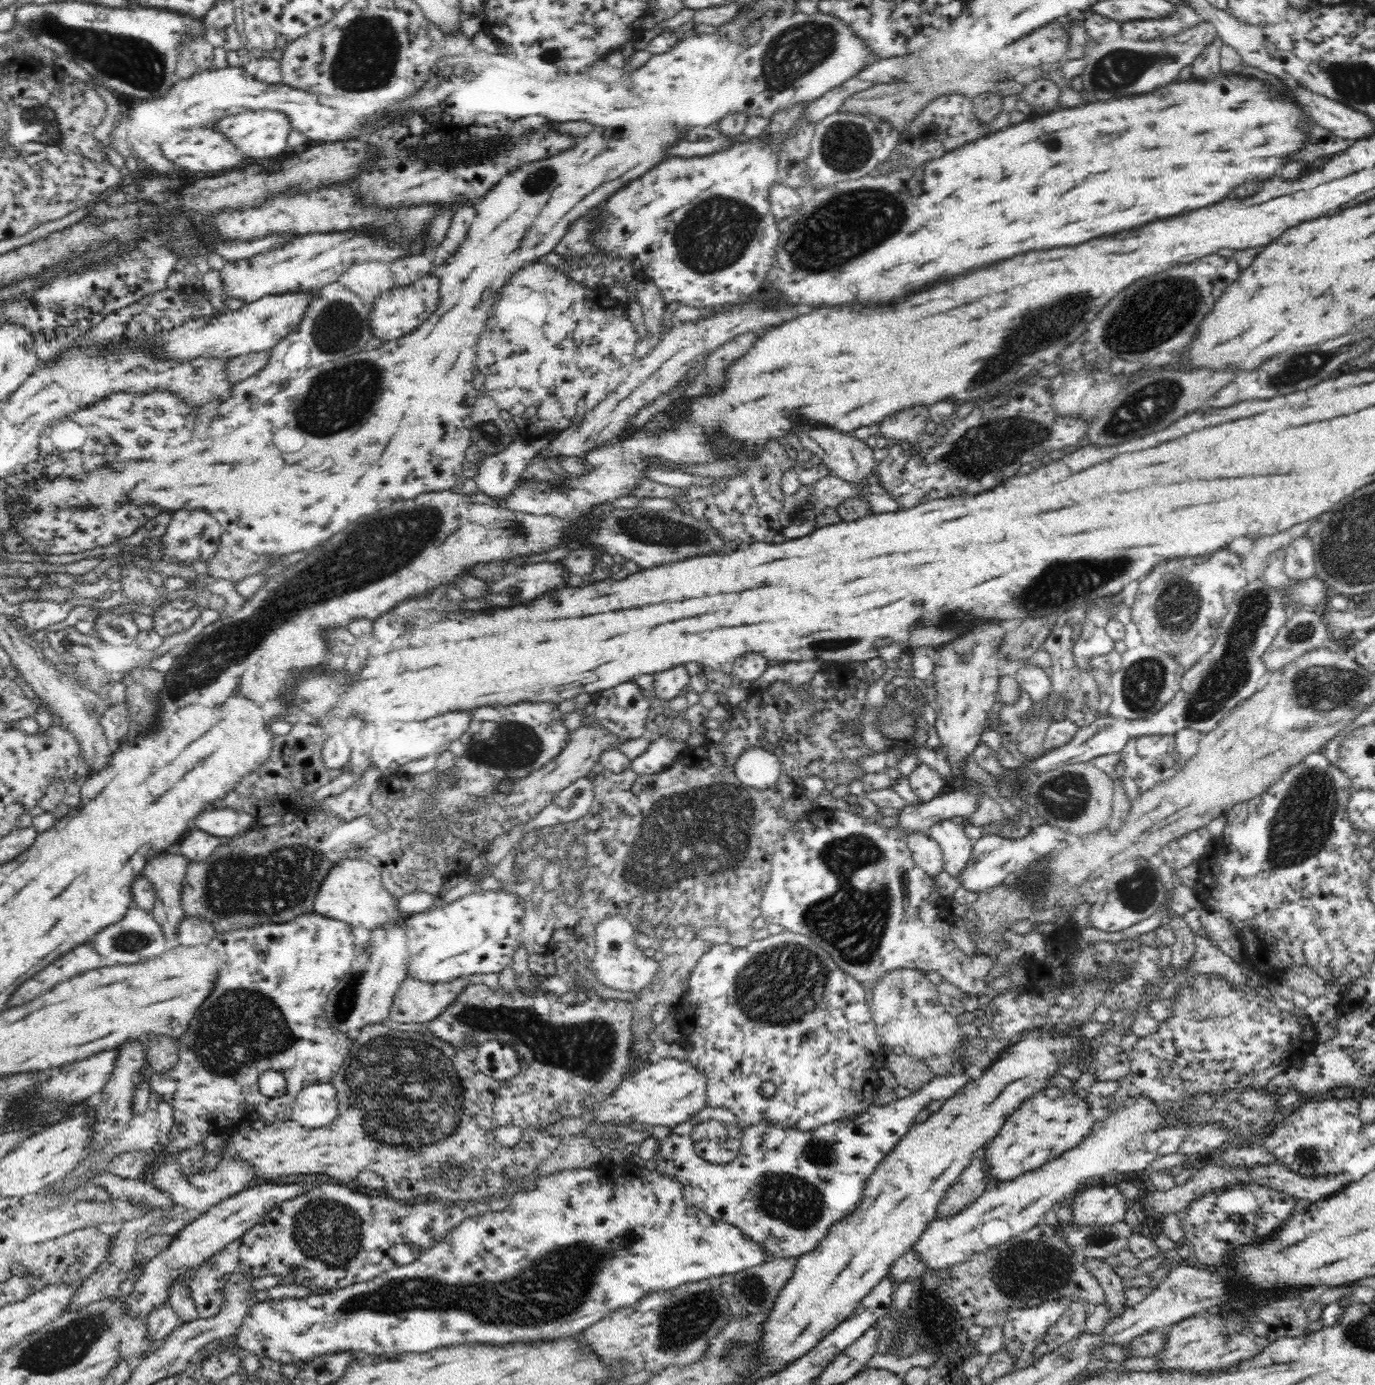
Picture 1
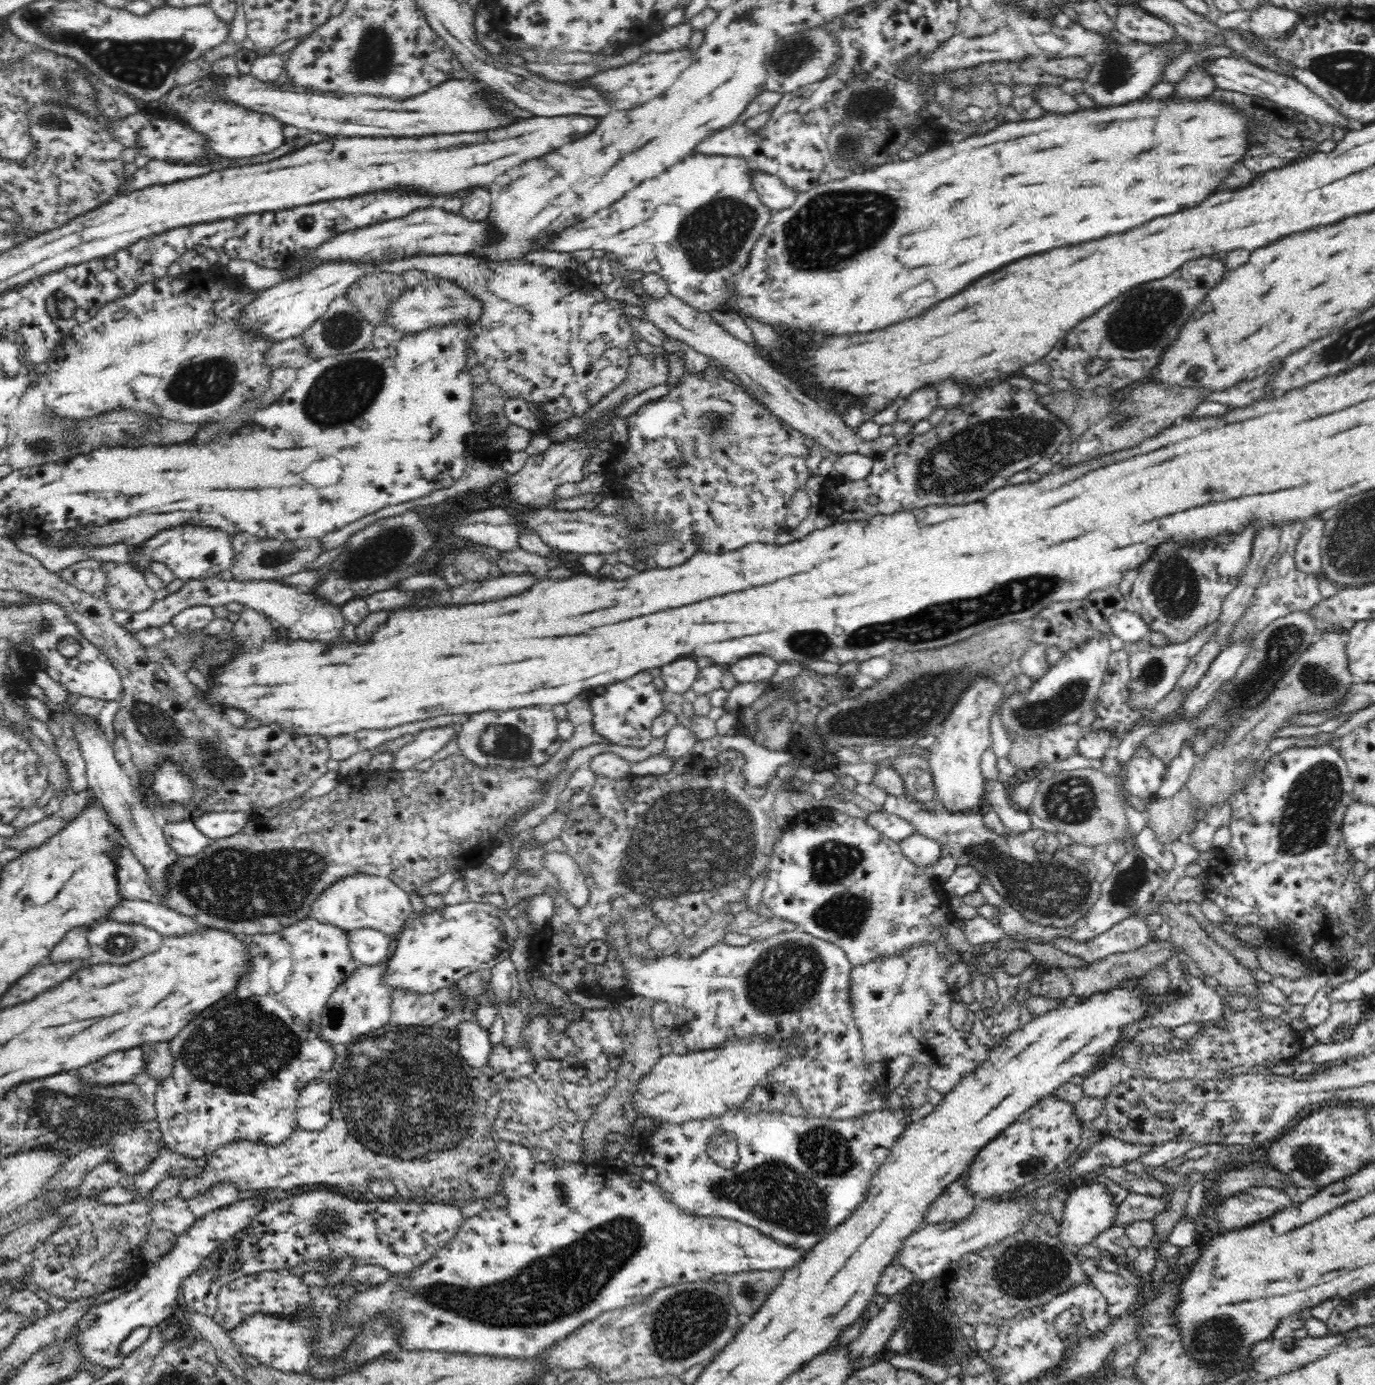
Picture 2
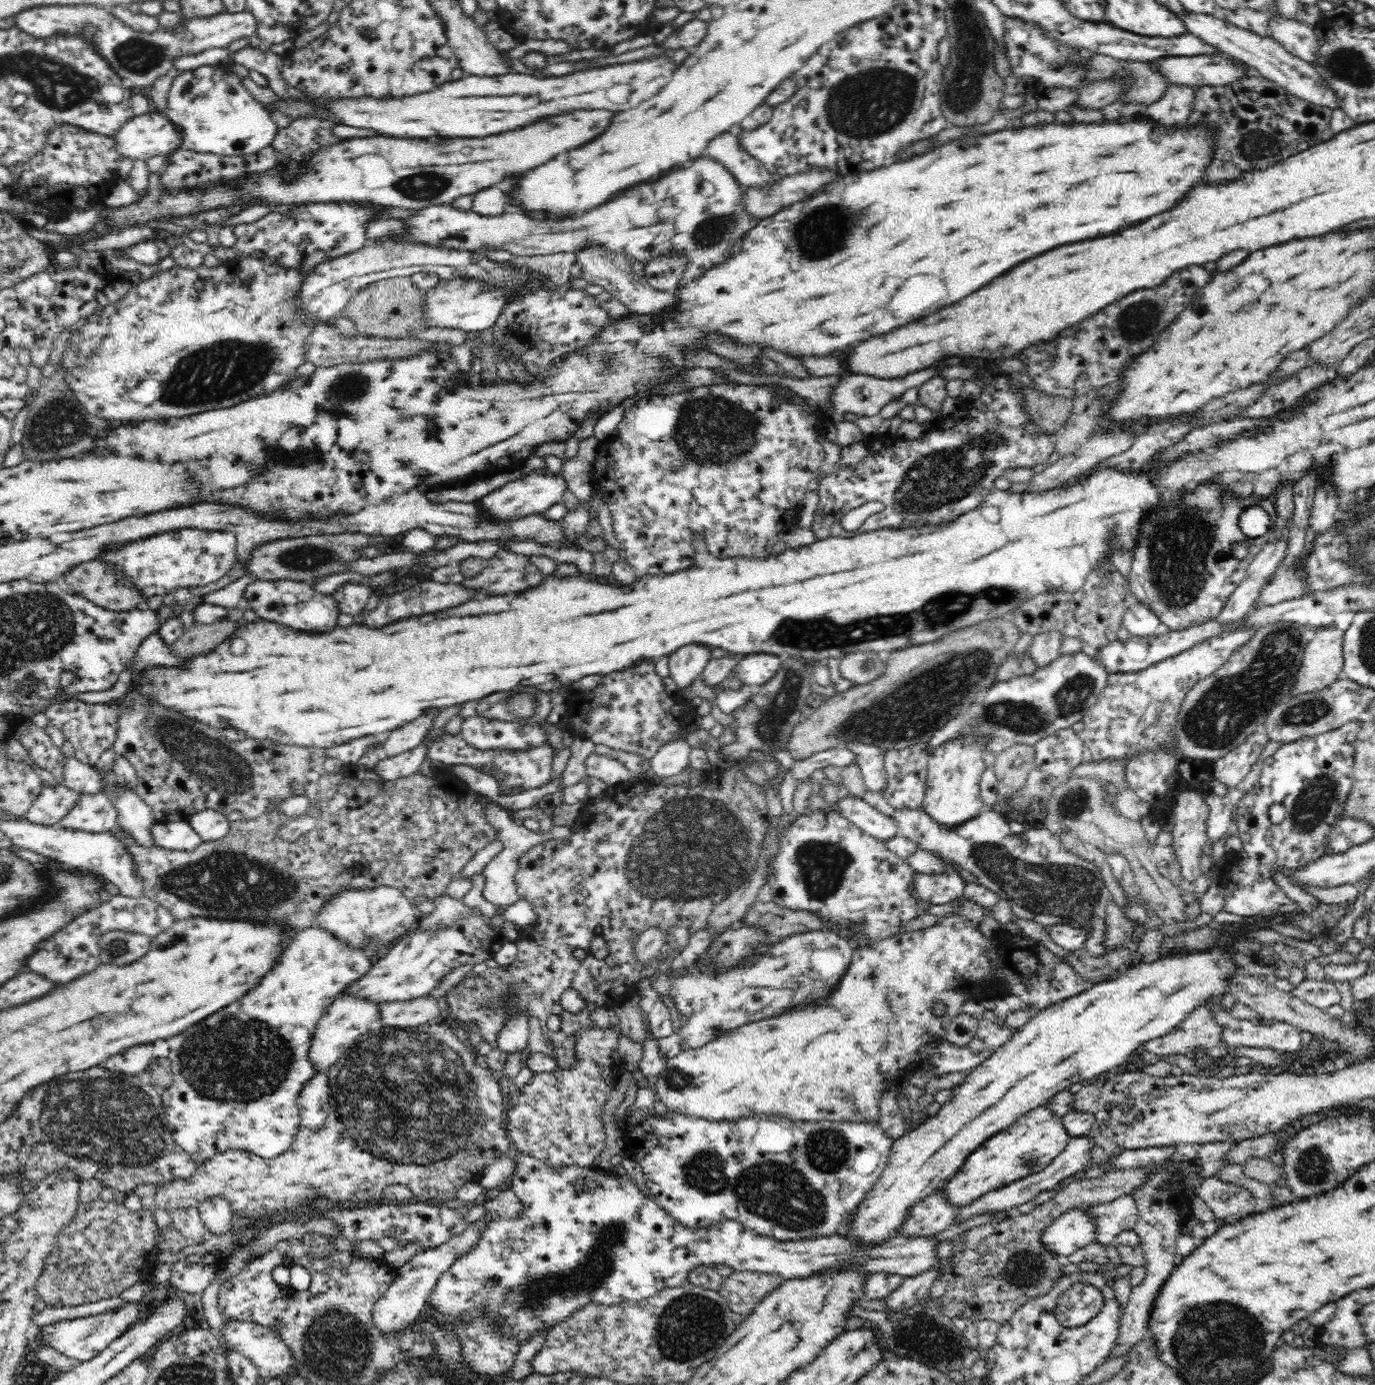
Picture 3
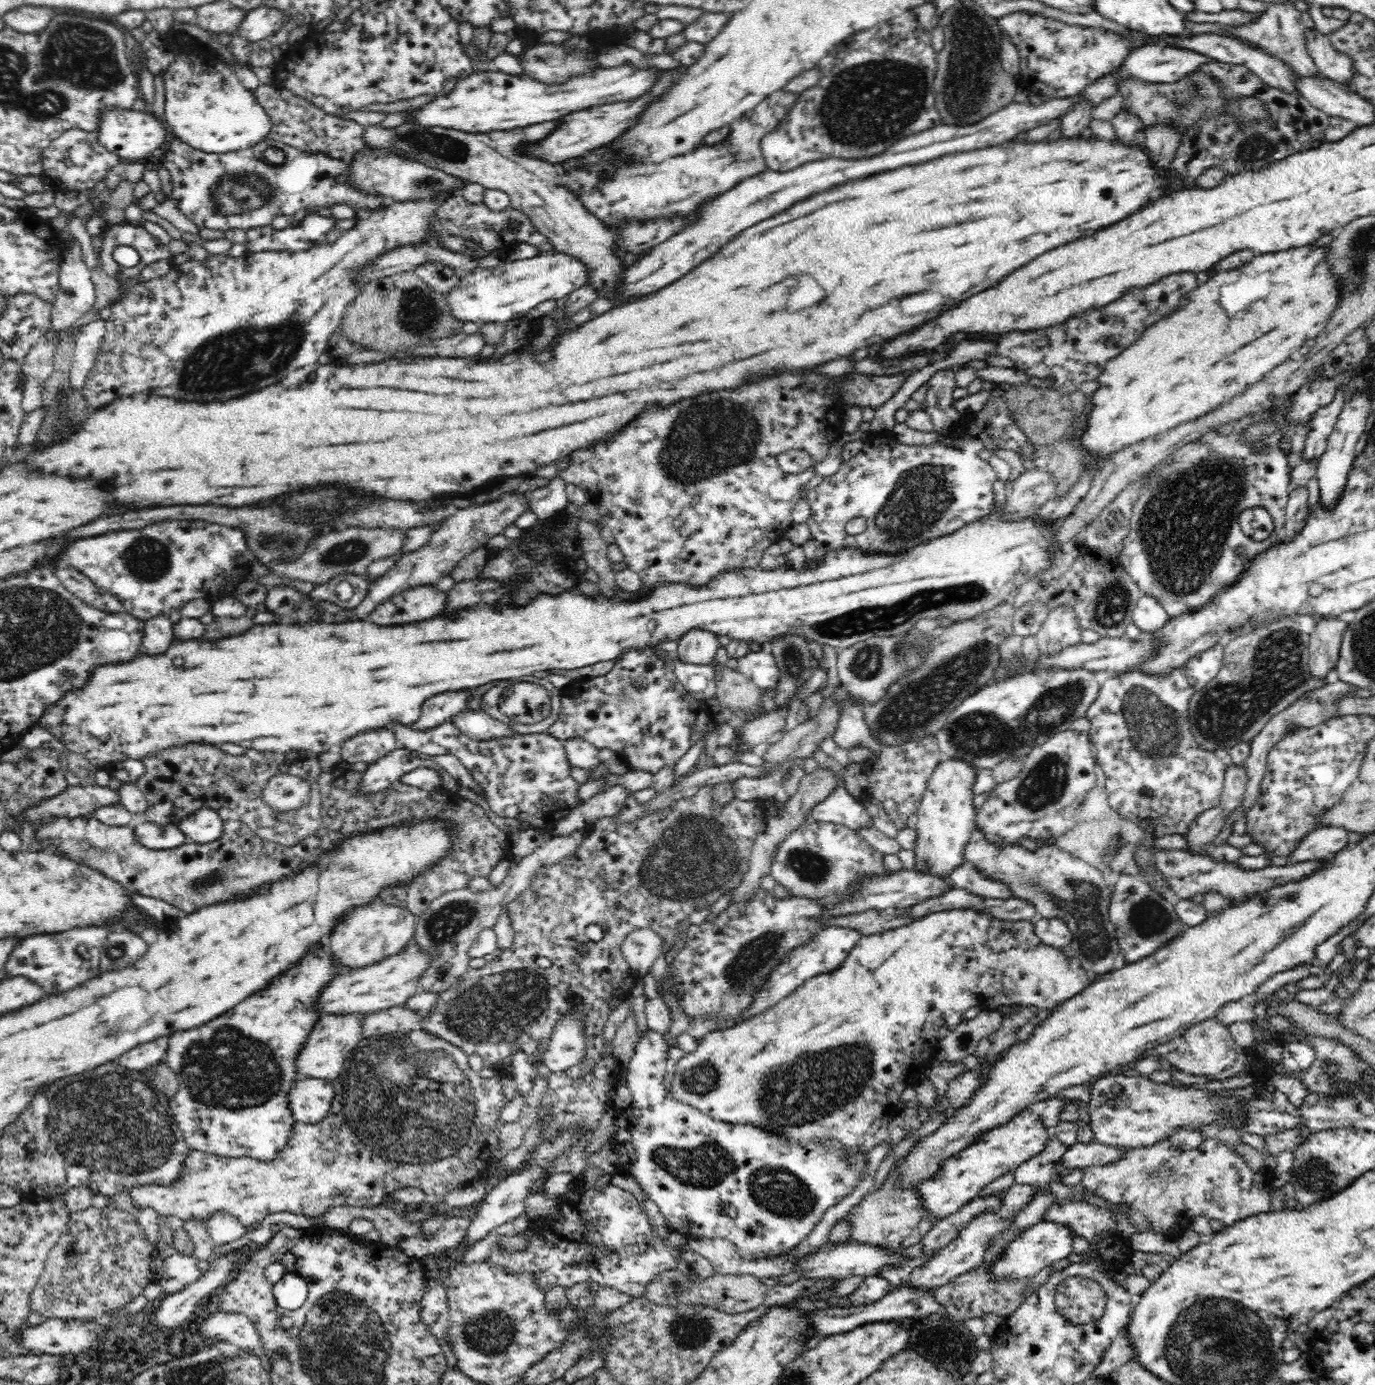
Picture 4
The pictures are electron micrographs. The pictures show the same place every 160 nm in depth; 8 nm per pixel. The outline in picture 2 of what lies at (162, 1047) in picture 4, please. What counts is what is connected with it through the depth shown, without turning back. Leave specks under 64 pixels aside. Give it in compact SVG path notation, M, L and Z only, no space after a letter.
M132 1048L122 1052L112 1052L98 1062L78 1070L84 1086L100 1087L130 1083L144 1078L144 1048Z

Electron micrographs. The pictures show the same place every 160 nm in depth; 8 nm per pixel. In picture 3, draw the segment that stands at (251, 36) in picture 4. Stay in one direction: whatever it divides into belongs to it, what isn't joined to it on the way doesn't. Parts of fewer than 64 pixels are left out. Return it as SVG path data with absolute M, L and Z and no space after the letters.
M38 6L32 10L24 10L16 16L16 26L28 32L34 38L50 38L50 36L74 36L84 34L84 39L96 49L96 53L106 60L110 69L122 79L126 88L138 88L146 92L158 78L166 76L174 69L174 62L181 56L195 55L210 48L226 48L238 38L247 38L256 32L256 19L248 11L239 13L214 14L214 16L194 16L183 18L175 27L158 26L154 32L138 32L114 14L106 12L106 8L96 6Z

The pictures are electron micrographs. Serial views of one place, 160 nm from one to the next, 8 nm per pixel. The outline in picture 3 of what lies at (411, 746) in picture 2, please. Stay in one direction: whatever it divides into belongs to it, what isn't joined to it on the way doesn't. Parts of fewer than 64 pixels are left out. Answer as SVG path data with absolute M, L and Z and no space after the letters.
M428 743L414 746L412 750L402 751L393 757L382 758L375 769L382 780L395 780L417 774L427 758Z

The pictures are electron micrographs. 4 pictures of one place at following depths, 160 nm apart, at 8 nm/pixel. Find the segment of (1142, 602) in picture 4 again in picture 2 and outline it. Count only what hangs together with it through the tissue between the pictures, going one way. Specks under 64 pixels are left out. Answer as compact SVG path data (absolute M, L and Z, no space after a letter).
M1130 608L1111 614L1108 625L1110 625L1111 635L1126 644L1148 639L1151 633L1146 621Z

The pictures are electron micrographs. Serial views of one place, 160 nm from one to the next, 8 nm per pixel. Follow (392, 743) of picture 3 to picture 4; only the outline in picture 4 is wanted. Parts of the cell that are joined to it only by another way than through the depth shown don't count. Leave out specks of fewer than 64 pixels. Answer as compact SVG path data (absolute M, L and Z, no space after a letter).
M460 690L454 694L438 694L436 698L428 698L420 710L420 718L408 727L425 731L438 725L449 725L451 718L466 708L471 696L472 690Z

